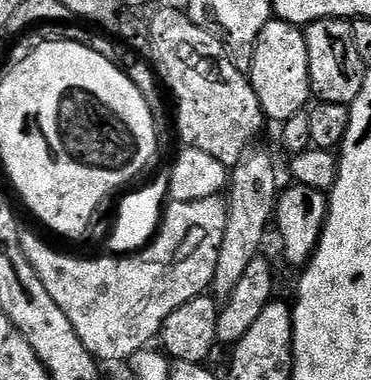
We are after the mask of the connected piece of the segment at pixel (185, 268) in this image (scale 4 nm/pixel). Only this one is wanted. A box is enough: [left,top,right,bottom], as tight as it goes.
[19,195,227,362]

